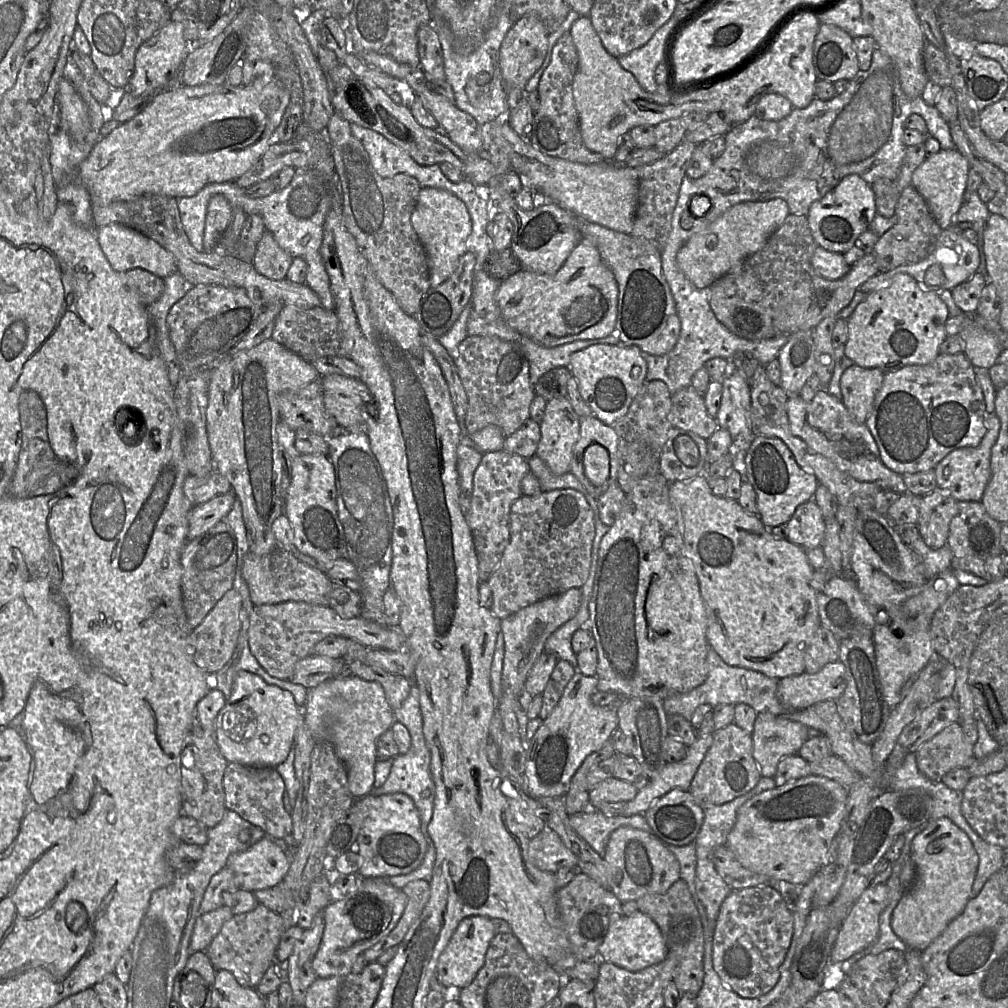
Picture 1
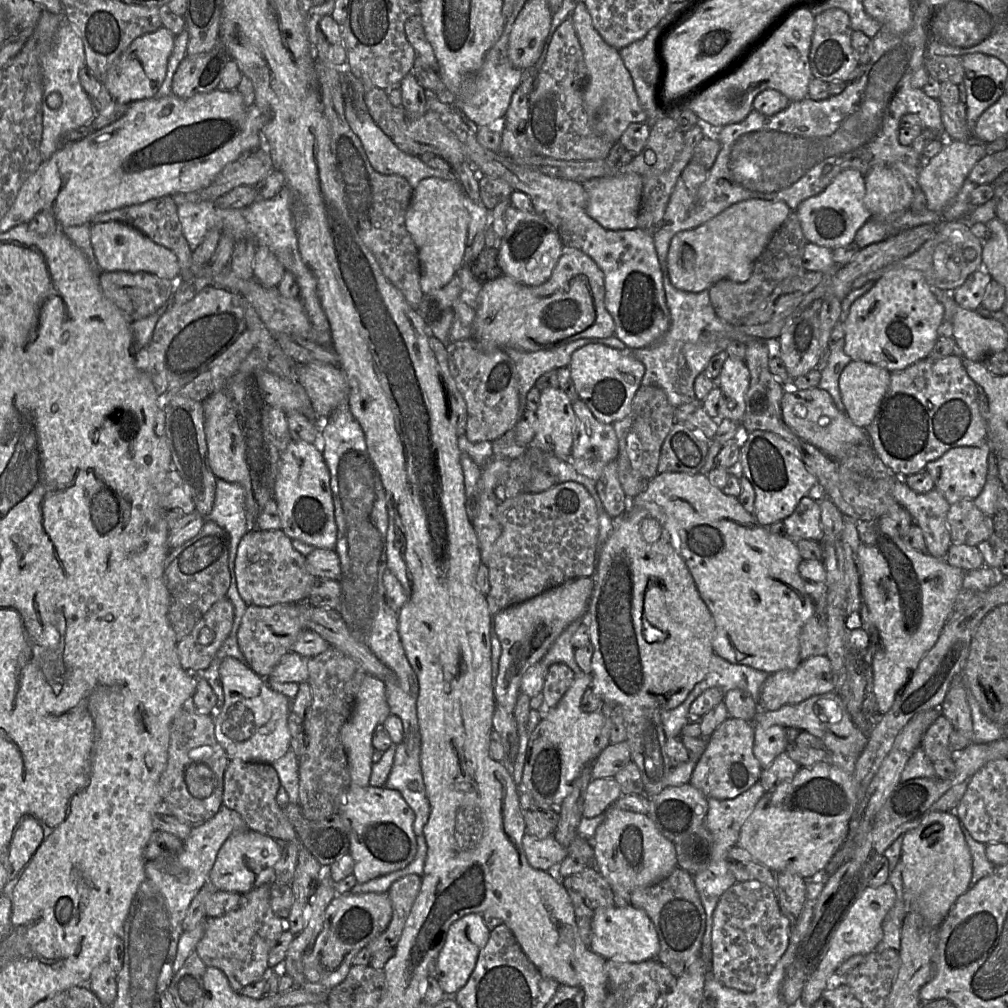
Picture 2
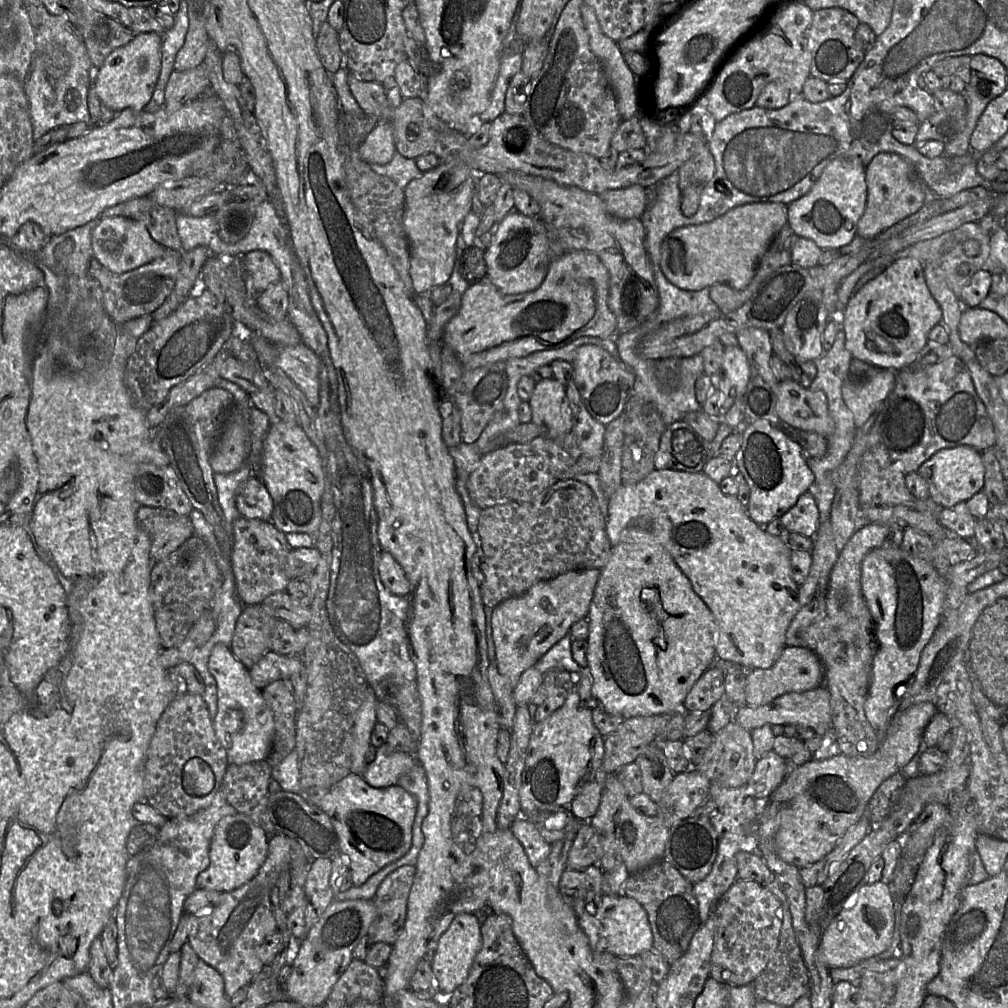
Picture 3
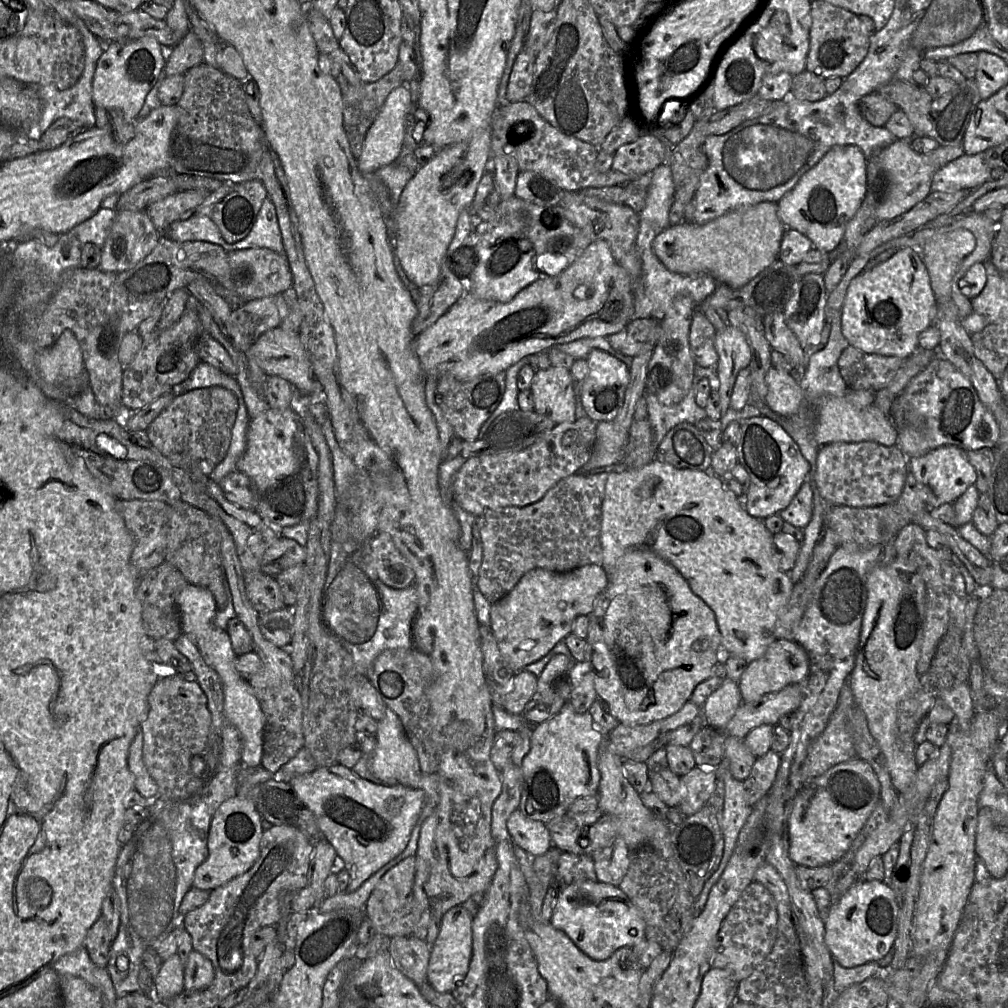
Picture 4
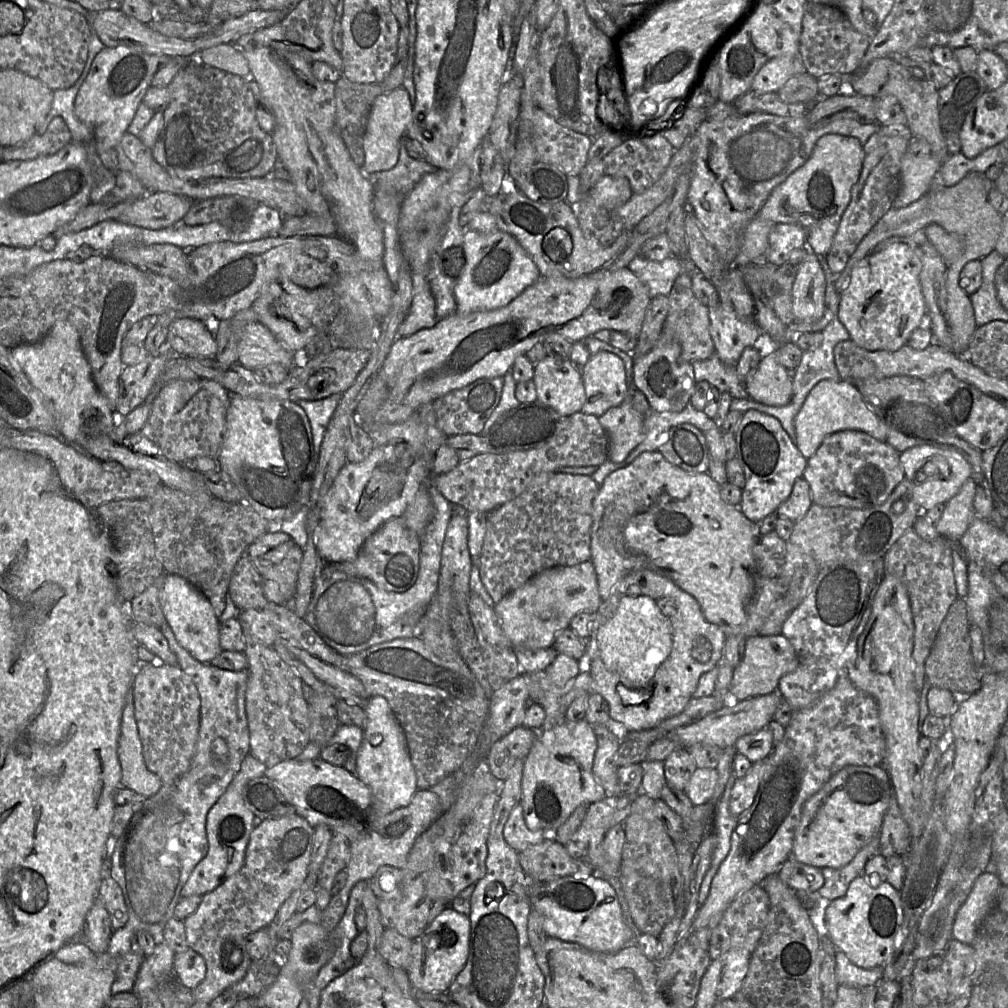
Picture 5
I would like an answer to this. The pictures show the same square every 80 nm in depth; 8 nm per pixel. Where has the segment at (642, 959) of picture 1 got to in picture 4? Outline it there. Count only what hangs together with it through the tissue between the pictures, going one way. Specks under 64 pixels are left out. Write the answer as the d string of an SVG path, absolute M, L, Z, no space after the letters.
M598 880L560 886L550 923L594 960L605 960L619 948L633 947L646 937L640 910L619 887Z

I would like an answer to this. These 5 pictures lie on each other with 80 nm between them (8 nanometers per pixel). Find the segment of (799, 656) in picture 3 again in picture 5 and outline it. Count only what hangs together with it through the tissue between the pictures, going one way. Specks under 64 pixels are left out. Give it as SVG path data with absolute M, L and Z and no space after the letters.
M755 635L746 638L745 655L742 662L734 669L731 683L732 698L747 699L771 694L777 688L781 678L797 669L799 660L790 641L783 635Z

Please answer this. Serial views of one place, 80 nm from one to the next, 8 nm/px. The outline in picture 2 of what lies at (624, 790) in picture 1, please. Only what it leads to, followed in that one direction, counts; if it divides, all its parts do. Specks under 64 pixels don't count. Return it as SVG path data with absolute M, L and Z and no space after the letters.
M614 778L591 780L585 795L583 817L603 814L622 795L620 785Z

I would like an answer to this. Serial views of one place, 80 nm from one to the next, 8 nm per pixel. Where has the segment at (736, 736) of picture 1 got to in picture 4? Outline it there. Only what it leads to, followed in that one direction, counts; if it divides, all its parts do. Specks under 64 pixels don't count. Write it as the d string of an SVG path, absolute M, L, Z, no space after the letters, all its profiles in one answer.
M725 735L724 759L728 762L732 776L742 782L750 775L757 760L744 739L729 735Z

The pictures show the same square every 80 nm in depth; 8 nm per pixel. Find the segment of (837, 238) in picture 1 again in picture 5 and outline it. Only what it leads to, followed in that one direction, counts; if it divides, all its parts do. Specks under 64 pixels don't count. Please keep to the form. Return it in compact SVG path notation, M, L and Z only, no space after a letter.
M839 134L822 136L807 162L771 192L756 217L774 224L801 226L806 234L809 252L824 258L849 205L852 188L858 182L864 158L863 145L857 138Z

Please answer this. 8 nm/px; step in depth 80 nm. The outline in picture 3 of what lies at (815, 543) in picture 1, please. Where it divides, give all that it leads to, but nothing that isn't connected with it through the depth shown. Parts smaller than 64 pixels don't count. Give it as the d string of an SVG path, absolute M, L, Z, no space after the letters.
M810 491L803 493L796 504L781 518L789 532L797 532L814 538L819 526L819 509Z

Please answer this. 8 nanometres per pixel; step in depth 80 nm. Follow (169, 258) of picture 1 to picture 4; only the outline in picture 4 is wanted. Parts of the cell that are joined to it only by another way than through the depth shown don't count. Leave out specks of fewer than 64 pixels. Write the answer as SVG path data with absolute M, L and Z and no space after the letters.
M119 211L101 248L99 268L114 273L129 270L154 250L160 238L161 232L154 227L145 211Z

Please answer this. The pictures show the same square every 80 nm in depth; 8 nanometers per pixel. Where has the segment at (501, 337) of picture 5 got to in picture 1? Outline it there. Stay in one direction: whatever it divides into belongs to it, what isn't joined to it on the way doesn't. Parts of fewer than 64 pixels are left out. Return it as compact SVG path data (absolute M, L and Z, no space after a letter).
M580 241L555 275L526 270L500 282L496 301L506 322L518 333L544 347L556 347L577 340L605 338L615 332L619 288L612 270L603 262L598 249Z

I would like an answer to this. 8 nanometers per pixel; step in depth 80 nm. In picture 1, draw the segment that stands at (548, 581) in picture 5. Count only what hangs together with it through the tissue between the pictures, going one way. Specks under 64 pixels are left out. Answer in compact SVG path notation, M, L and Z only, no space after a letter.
M571 588L563 593L543 598L510 616L501 619L501 633L504 637L504 659L501 677L501 695L497 699L497 710L503 721L503 728L513 735L519 734L514 704L525 688L527 674L544 652L546 640L560 626L572 619L581 603L581 589Z

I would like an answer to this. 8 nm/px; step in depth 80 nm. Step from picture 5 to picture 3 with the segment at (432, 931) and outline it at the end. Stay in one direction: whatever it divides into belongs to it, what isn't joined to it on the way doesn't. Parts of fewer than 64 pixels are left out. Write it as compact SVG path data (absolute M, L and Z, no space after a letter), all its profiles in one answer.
M474 913L456 915L440 937L432 960L432 972L442 998L449 997L457 987L465 982L481 944L481 922L477 916Z

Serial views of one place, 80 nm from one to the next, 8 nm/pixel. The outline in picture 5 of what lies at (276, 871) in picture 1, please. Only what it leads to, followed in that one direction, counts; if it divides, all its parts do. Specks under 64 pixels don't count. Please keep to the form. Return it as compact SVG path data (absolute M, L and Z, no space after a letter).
M248 753L227 791L209 810L206 823L208 851L191 872L181 890L181 898L192 895L203 896L213 891L243 866L246 849L256 826L256 816L244 804L242 789L249 780L264 776L266 769L267 767L261 761Z

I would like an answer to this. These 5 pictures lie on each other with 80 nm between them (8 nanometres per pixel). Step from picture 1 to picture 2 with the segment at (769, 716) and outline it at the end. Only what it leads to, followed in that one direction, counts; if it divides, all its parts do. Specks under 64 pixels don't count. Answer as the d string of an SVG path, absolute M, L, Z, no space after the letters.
M754 725L754 755L762 769L769 767L778 755L785 753L789 745L785 727Z

